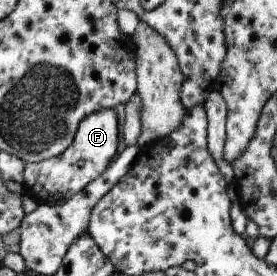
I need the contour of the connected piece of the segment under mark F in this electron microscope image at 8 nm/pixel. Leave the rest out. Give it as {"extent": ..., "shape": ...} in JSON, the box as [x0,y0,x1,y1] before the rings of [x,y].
{"extent":[23,108,120,205],"shape":[[[104,108],[87,115],[79,123],[68,149],[65,149],[59,156],[25,164],[23,195],[28,194],[33,197],[39,205],[58,204],[74,197],[75,193],[84,189],[89,182],[94,181],[108,169],[110,161],[118,153],[118,141],[120,141],[120,135],[118,135],[115,110]]]}

